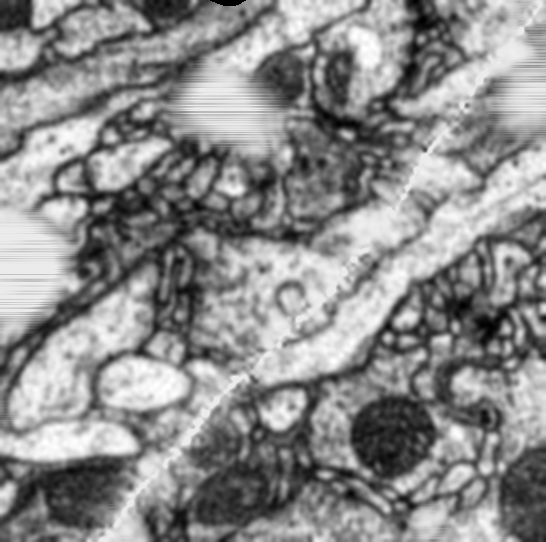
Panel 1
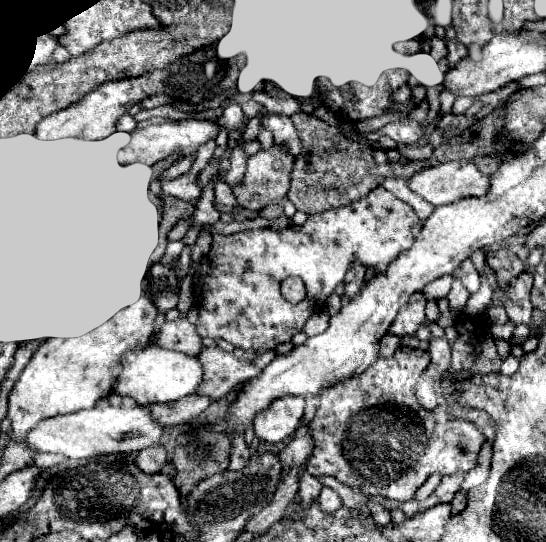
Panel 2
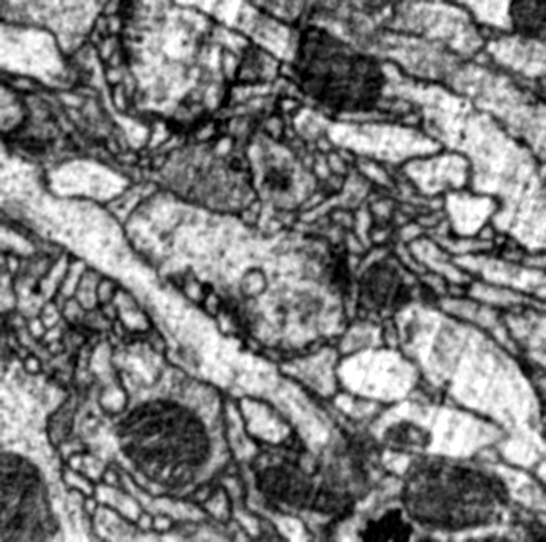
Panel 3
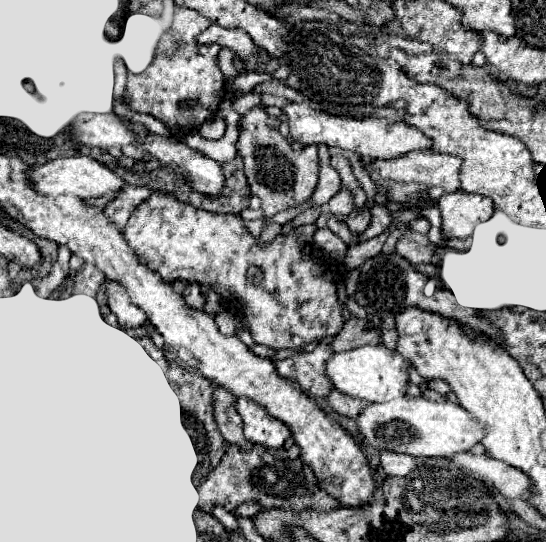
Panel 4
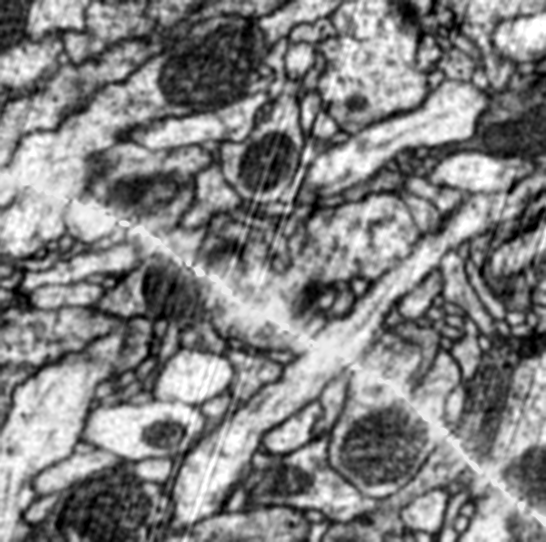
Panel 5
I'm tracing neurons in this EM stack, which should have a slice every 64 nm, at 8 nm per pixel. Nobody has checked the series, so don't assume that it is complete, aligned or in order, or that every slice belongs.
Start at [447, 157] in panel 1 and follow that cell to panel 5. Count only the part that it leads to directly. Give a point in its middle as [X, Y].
[467, 171]

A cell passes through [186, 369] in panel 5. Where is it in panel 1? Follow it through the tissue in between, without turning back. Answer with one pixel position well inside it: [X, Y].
[134, 383]

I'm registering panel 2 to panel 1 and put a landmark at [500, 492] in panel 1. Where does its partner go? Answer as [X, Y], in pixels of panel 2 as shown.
[495, 499]

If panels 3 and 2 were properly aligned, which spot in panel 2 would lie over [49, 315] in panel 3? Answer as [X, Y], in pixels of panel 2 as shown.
[496, 315]

